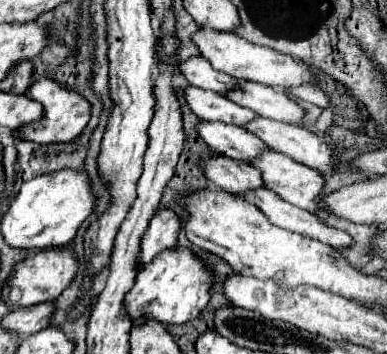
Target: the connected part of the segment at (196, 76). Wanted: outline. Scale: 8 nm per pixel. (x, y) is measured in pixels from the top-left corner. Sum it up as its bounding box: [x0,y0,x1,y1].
[179,57,237,95]

